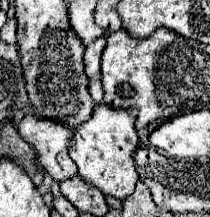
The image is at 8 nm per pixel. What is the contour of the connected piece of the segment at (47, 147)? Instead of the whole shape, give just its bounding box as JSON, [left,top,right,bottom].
[18,109,78,183]

